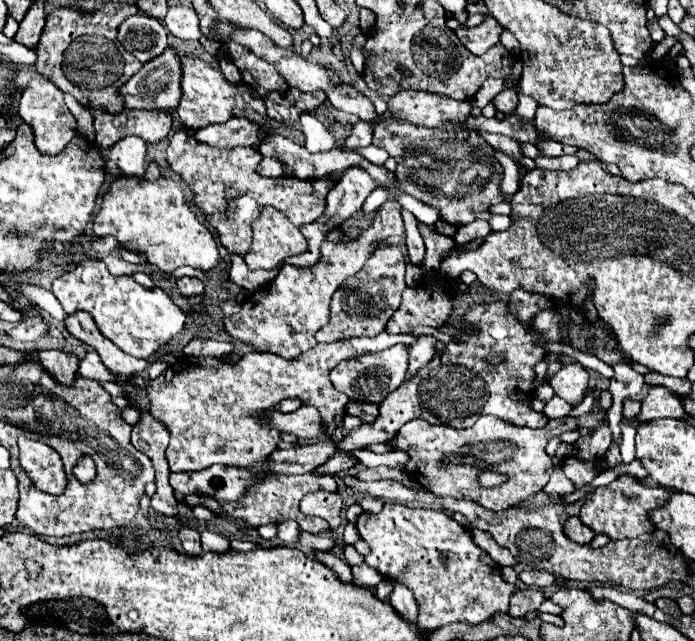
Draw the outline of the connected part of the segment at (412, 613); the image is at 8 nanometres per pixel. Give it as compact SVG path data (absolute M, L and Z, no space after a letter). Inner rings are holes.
M394 583L394 591L390 595L390 605L396 609L396 613L408 621L408 623L416 623L418 621L418 607L414 601L414 595L406 589Z

